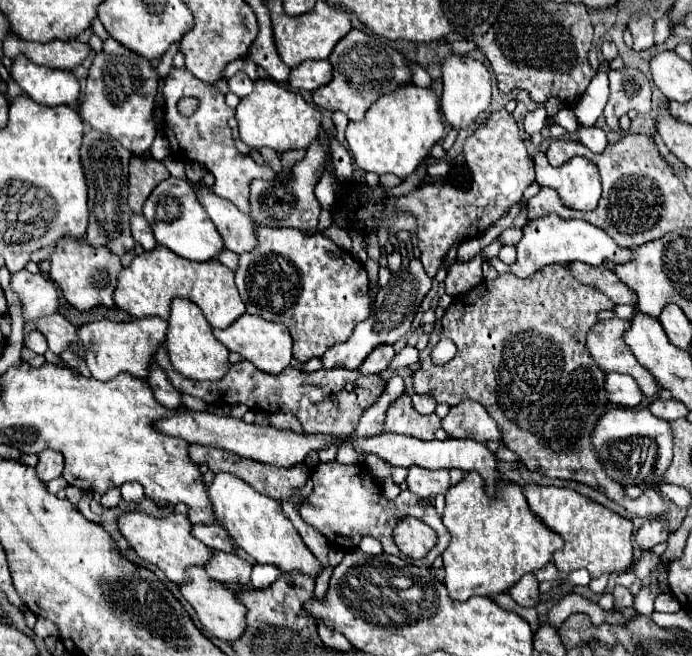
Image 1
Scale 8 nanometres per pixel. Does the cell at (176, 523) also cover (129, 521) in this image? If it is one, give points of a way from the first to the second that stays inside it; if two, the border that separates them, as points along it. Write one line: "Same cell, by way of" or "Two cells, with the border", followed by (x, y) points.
Same cell, by way of (168, 521)

